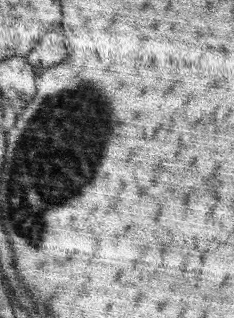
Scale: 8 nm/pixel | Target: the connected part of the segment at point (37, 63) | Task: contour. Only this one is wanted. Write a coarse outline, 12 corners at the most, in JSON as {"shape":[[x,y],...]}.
{"shape":[[44,33],[27,62],[42,70],[68,57],[64,36]]}

